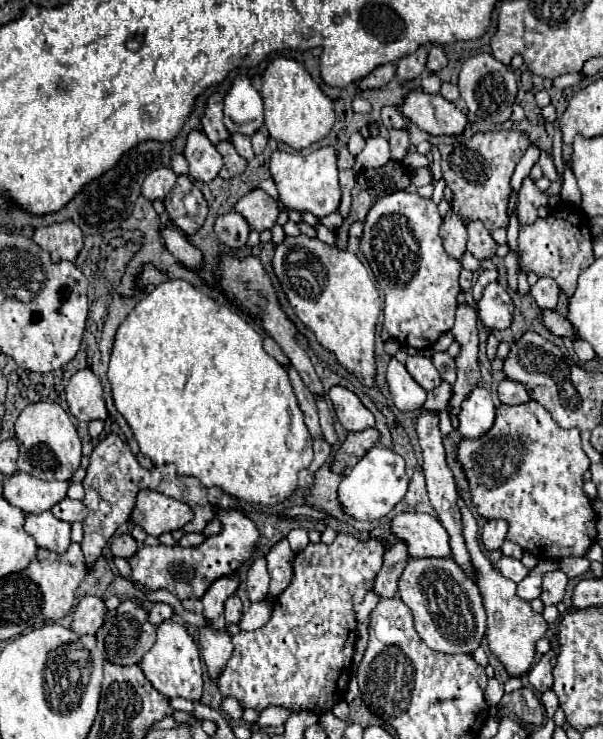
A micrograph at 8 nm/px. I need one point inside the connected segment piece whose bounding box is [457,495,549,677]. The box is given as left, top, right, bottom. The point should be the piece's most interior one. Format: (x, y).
(513, 628)

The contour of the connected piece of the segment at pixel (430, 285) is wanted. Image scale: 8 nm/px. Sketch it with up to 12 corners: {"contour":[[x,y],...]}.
{"contour":[[415,191],[379,199],[361,251],[383,341],[429,349],[453,327],[461,263]]}

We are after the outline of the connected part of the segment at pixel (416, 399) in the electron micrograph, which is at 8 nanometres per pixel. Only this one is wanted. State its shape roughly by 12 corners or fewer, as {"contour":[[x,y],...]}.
{"contour":[[391,357],[387,383],[399,411],[425,403],[425,389]]}

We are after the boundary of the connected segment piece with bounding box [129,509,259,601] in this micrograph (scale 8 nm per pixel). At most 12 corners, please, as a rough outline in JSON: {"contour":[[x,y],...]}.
{"contour":[[239,509],[187,549],[139,547],[129,579],[147,591],[201,599],[235,575],[259,531]]}

